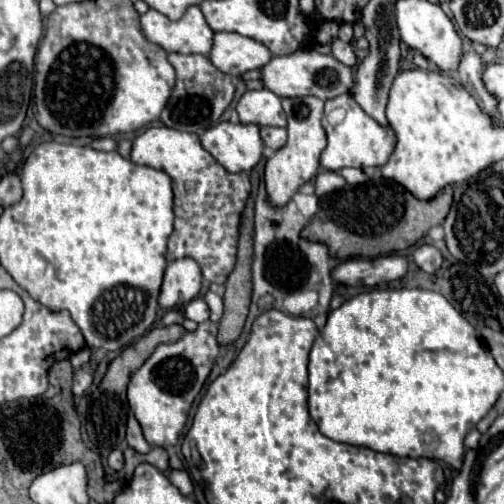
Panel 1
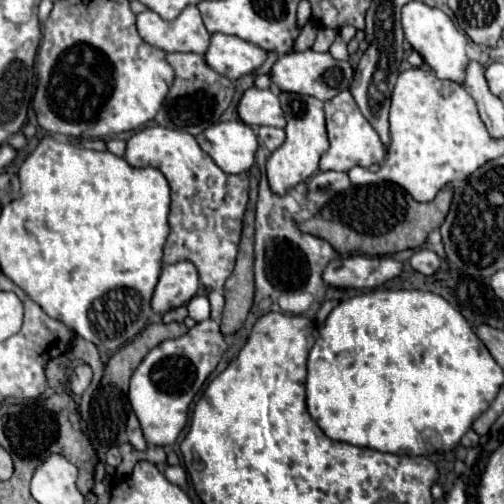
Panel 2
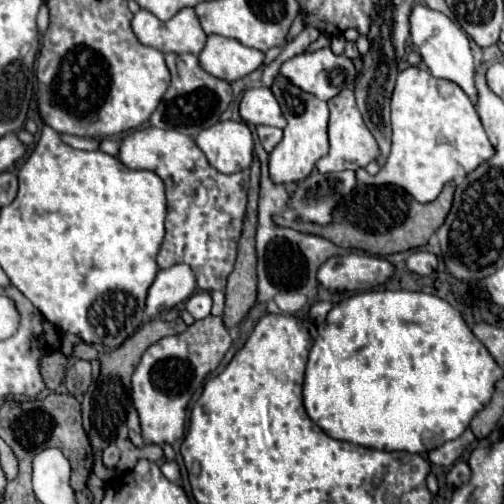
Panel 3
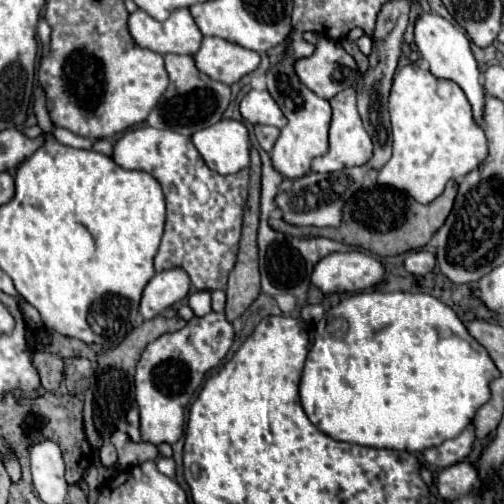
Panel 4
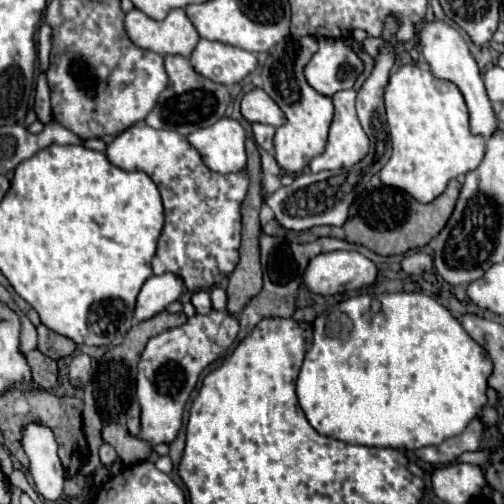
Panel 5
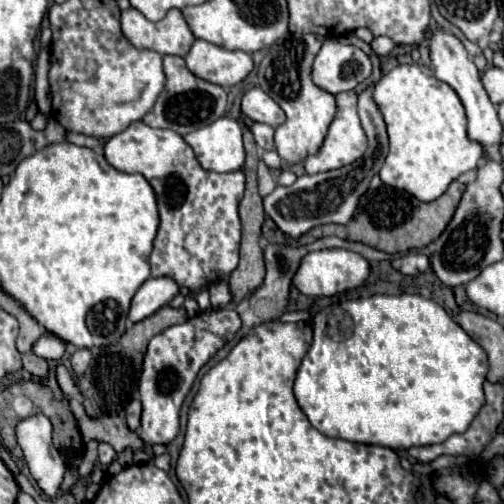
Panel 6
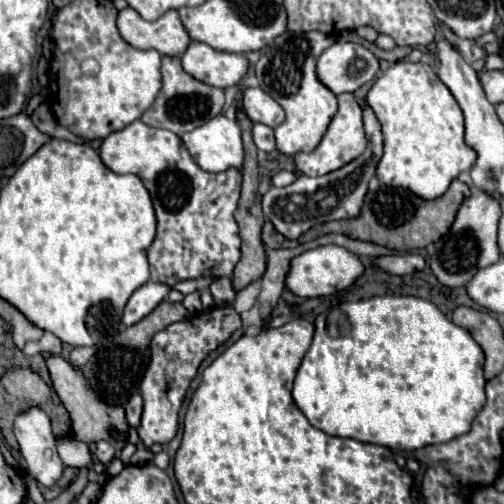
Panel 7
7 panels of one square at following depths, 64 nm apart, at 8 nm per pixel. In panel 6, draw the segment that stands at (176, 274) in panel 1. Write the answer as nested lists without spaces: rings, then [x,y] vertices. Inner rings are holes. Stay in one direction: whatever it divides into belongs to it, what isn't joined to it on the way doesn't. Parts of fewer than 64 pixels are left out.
[[[168,276],[148,278],[140,286],[136,296],[132,298],[128,320],[140,322],[140,320],[152,316],[156,310],[166,306],[178,294],[178,290],[180,290],[180,286],[174,280],[168,280]]]

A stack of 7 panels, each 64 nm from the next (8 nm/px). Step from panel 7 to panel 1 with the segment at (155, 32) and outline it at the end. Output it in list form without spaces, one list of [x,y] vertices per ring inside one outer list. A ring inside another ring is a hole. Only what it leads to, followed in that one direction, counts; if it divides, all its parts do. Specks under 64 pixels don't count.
[[[190,6],[186,14],[172,22],[156,10],[148,10],[140,16],[144,36],[162,46],[166,52],[180,54],[210,54],[214,32],[204,20],[204,14],[198,6]]]

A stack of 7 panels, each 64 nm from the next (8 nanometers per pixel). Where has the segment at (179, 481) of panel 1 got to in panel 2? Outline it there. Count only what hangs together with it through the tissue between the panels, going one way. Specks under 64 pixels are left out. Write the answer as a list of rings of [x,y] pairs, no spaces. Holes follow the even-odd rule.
[[[166,466],[164,476],[166,476],[172,484],[176,484],[176,486],[180,486],[180,488],[186,490],[188,482],[186,482],[186,472],[184,472],[182,466]]]

